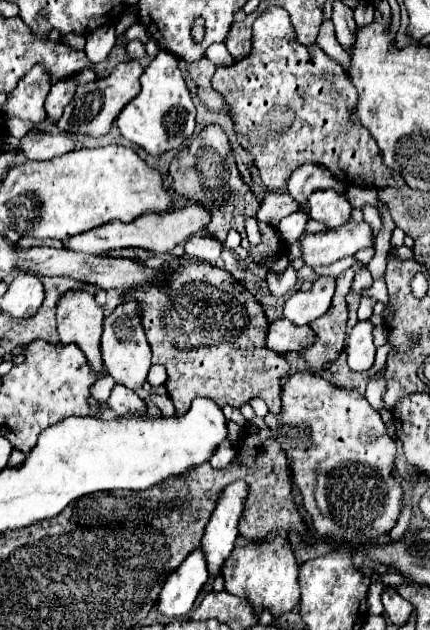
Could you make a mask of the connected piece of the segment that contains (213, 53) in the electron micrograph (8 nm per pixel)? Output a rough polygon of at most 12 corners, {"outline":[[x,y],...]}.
{"outline":[[224,42],[212,46],[210,60],[220,66],[234,64]]}

